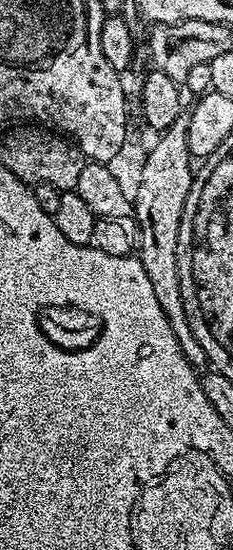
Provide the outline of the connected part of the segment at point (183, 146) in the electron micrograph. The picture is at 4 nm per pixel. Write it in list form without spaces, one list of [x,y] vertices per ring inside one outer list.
[[[183,114],[157,137],[159,139],[142,166],[140,182],[132,196],[134,220],[137,220],[140,230],[138,257],[151,281],[153,296],[160,304],[182,299],[178,268],[179,225],[182,223],[184,200],[191,190],[194,175],[187,130],[188,116]]]

